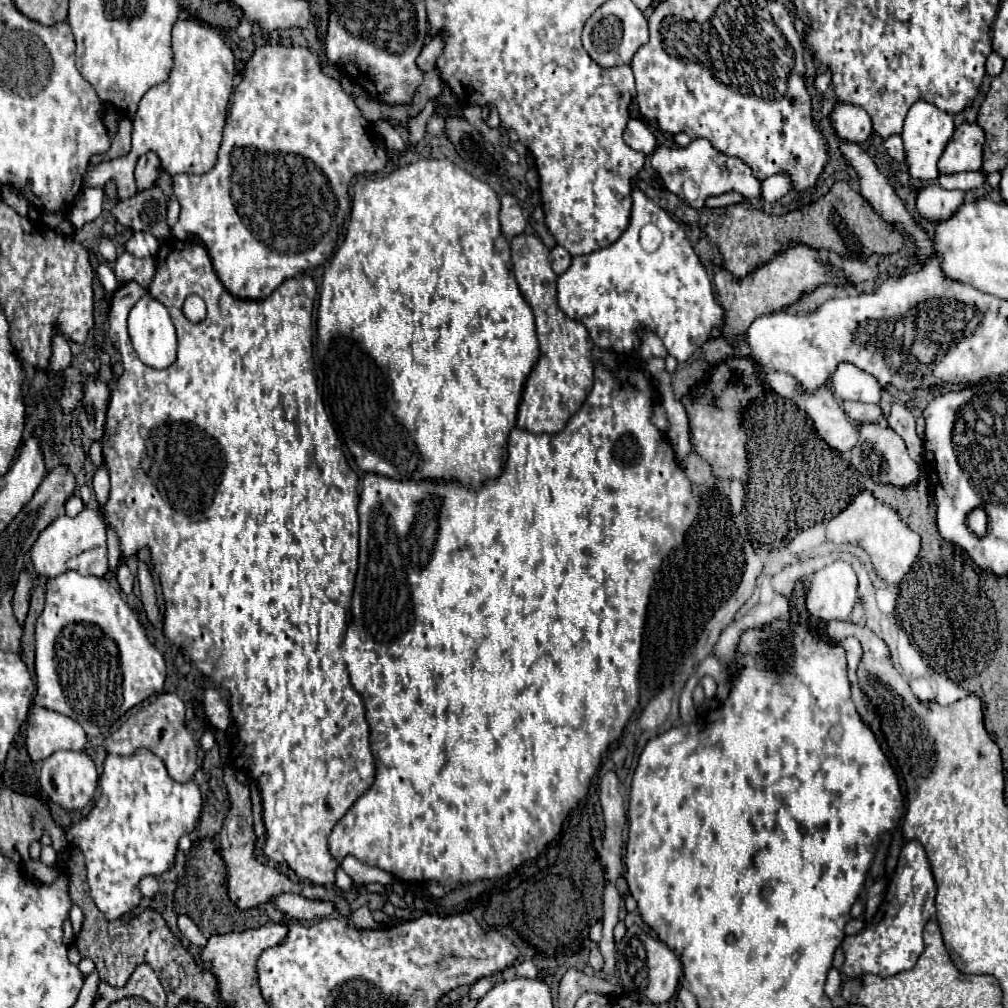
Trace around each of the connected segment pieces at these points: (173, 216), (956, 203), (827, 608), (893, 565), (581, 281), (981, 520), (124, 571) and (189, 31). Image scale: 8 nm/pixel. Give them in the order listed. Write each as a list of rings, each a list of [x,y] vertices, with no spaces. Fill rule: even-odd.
[[[172,195],[169,198],[168,202],[169,202],[169,207],[167,212],[167,223],[169,227],[173,227],[179,217],[180,205],[175,195]]]
[[[931,184],[919,192],[917,210],[923,218],[939,222],[943,218],[949,218],[963,204],[963,198],[963,190],[945,190],[939,184]]]
[[[835,560],[819,570],[811,578],[805,602],[811,618],[823,622],[849,620],[857,602],[857,576],[851,564]]]
[[[861,490],[833,520],[827,522],[827,540],[835,544],[859,544],[871,556],[875,572],[889,584],[899,584],[917,560],[921,538],[913,532],[891,506],[881,504],[869,490]]]
[[[633,188],[633,212],[627,230],[611,246],[573,258],[571,266],[557,278],[557,302],[569,318],[585,324],[599,348],[631,352],[641,344],[639,330],[647,330],[663,340],[667,354],[675,356],[677,362],[685,362],[689,356],[693,356],[693,352],[701,348],[703,342],[711,336],[711,330],[723,328],[725,320],[725,310],[713,294],[713,282],[699,256],[695,254],[691,242],[685,238],[685,230],[637,188]],[[649,222],[659,226],[663,232],[663,244],[657,248],[657,252],[645,252],[639,242],[639,230]]]
[[[975,508],[969,514],[969,528],[977,534],[977,536],[985,536],[987,534],[987,516],[983,508]]]
[[[119,564],[119,570],[117,570],[117,582],[119,582],[119,586],[121,586],[121,590],[123,590],[125,594],[129,594],[129,592],[133,590],[133,576],[131,576],[127,564]]]
[[[177,20],[173,26],[175,64],[169,78],[153,86],[139,102],[133,118],[131,152],[155,152],[167,174],[205,174],[217,162],[223,138],[227,104],[233,92],[235,58],[218,29],[195,20]]]

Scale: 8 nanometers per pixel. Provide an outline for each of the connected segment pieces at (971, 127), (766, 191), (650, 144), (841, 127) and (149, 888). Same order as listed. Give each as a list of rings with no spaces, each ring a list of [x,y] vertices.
[[[963,122],[955,128],[955,134],[947,144],[945,154],[939,160],[939,172],[951,174],[965,170],[981,170],[983,144],[985,130],[977,122]]]
[[[777,172],[777,174],[763,180],[763,198],[767,202],[775,202],[781,196],[785,196],[791,190],[791,186],[793,184],[789,180],[789,174],[787,172]]]
[[[629,120],[623,138],[633,150],[643,152],[643,154],[651,154],[655,150],[655,146],[657,146],[655,136],[647,130],[647,126],[641,120]]]
[[[841,102],[835,104],[829,120],[839,140],[861,144],[873,132],[869,114],[861,106],[855,106],[855,104],[841,104]]]
[[[145,876],[145,878],[141,878],[139,888],[141,888],[143,896],[147,896],[147,898],[155,898],[155,894],[157,894],[157,890],[159,890],[157,878],[155,878],[155,876]]]

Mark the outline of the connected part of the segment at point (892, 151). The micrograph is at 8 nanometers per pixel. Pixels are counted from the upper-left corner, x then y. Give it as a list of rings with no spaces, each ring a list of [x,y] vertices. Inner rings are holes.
[[[895,134],[895,136],[891,136],[891,138],[887,138],[885,148],[887,148],[887,154],[889,154],[893,160],[897,160],[897,162],[903,162],[903,160],[905,160],[903,140],[901,140],[897,134]]]

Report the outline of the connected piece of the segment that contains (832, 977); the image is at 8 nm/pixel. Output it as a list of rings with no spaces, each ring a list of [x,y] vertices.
[[[831,968],[827,974],[827,982],[825,982],[825,994],[829,998],[833,998],[841,988],[841,972],[837,968]]]

